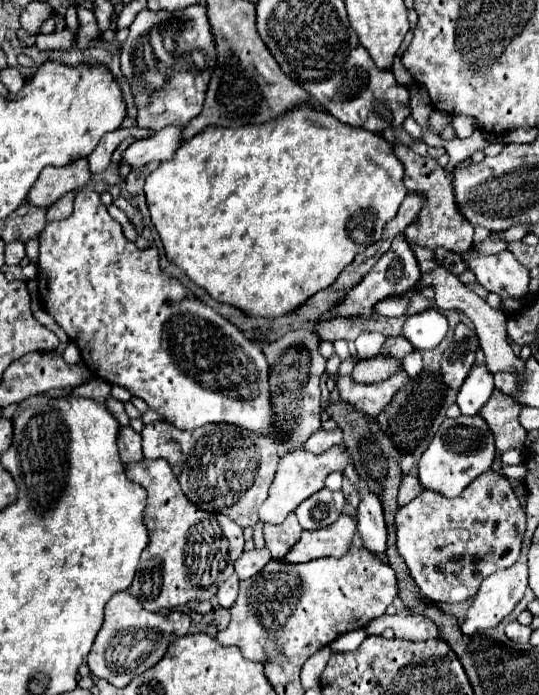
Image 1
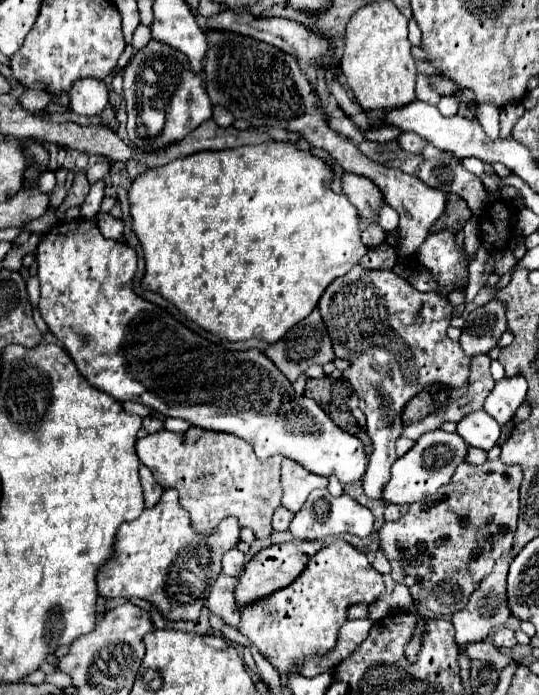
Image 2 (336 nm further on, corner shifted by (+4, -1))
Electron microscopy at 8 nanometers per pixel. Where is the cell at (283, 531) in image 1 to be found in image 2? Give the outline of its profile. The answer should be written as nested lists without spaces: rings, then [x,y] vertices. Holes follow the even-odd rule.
[[[279,506],[279,508],[275,510],[275,516],[273,516],[273,528],[275,528],[277,532],[283,532],[283,530],[289,528],[291,520],[293,520],[293,512],[287,510],[285,506]]]

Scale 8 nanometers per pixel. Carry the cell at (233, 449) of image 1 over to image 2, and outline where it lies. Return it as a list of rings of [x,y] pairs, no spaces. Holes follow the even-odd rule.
[[[197,426],[189,428],[183,434],[159,430],[155,434],[147,434],[145,438],[137,440],[135,444],[139,460],[153,472],[155,480],[163,488],[175,488],[179,492],[181,506],[191,514],[191,526],[197,534],[213,534],[221,520],[235,516],[241,528],[251,528],[255,538],[265,540],[271,536],[273,526],[271,518],[275,508],[281,504],[281,466],[279,460],[273,462],[259,460],[251,448],[251,444],[239,436],[215,432],[215,430],[201,430]]]

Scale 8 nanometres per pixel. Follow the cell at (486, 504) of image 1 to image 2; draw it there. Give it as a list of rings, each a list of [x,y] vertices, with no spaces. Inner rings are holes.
[[[501,460],[483,462],[479,466],[461,462],[451,482],[445,484],[437,494],[411,504],[409,512],[401,520],[385,522],[379,528],[379,546],[391,564],[393,580],[405,584],[411,590],[413,600],[437,616],[451,616],[463,610],[471,594],[479,588],[481,580],[491,574],[495,560],[509,550],[513,542],[519,516],[521,480],[521,466],[509,466]]]

